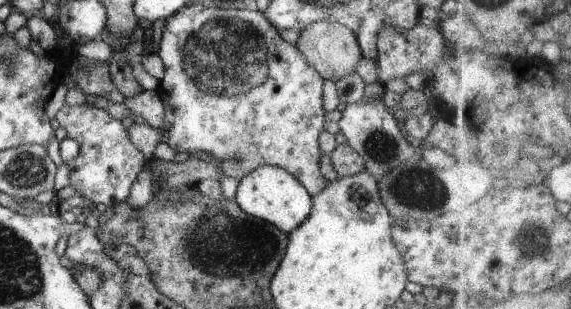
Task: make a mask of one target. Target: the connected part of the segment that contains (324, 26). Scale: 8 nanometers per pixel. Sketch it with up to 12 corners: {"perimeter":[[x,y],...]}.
{"perimeter":[[338,22],[308,24],[295,46],[323,80],[356,71],[356,34]]}

